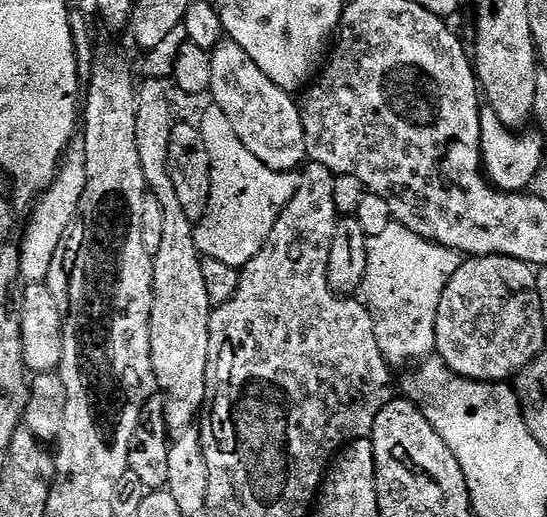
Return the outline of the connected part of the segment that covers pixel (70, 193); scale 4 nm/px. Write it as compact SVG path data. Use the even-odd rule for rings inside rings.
M70 153L62 161L55 181L36 199L37 207L33 210L33 219L25 226L25 235L21 238L19 253L21 256L21 278L26 283L44 283L51 270L52 257L61 242L73 226L81 209L81 201L87 188L87 172L85 171L84 153Z

